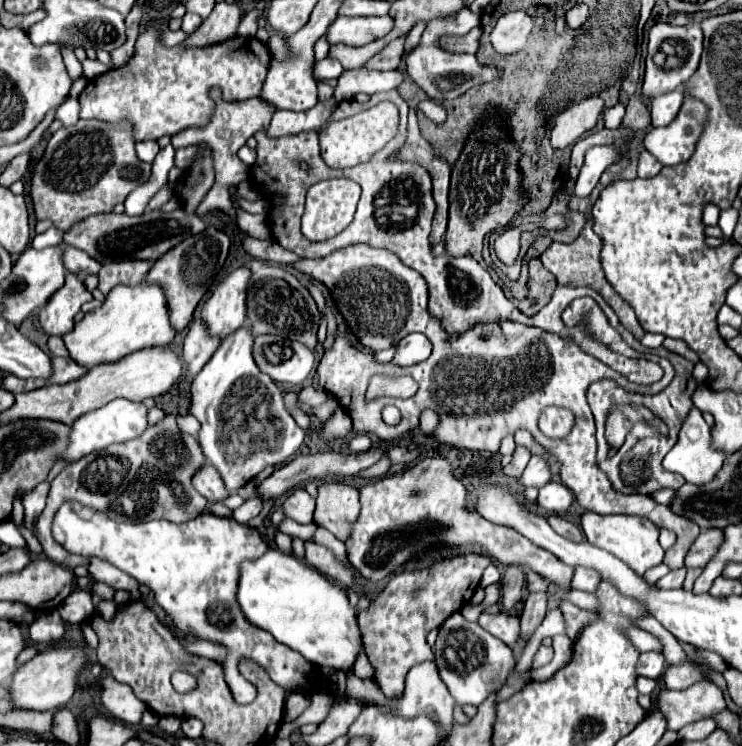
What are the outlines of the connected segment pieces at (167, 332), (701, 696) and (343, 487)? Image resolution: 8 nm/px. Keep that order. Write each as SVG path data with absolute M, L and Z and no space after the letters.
M145 280L137 286L115 286L99 308L87 312L85 318L63 336L71 360L83 368L95 368L99 364L119 362L127 354L141 348L169 346L175 330L169 324L165 302L167 300L163 296L163 290L159 286L147 284Z
M699 682L687 690L661 688L657 710L665 716L669 730L681 730L689 722L711 718L711 714L725 710L725 698L713 682Z
M341 482L319 486L317 510L314 512L314 523L329 532L333 532L339 540L347 540L351 534L351 526L359 516L359 490Z

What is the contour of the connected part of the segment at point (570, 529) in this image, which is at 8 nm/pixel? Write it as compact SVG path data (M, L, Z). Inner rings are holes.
M551 516L551 518L549 518L549 524L551 524L551 528L553 528L557 534L561 534L561 536L573 540L573 542L585 542L585 540L587 540L585 534L583 534L583 530L581 530L577 524L573 524L571 520L567 520L567 518Z

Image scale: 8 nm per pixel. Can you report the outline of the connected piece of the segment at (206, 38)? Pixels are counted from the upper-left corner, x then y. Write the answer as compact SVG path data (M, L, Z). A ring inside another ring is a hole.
M217 2L211 16L203 20L203 24L181 44L185 48L191 46L209 46L221 42L237 32L241 22L241 10L227 2Z

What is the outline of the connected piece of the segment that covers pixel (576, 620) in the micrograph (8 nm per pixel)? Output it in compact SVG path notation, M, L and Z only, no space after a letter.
M561 602L559 608L561 608L561 614L563 614L565 624L567 624L567 636L573 642L581 636L581 632L585 630L585 626L595 620L595 612L581 610L575 604L571 604L571 602Z

